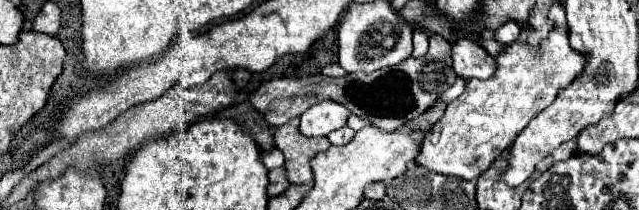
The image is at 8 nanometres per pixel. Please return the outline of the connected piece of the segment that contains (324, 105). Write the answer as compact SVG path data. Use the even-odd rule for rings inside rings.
M319 101L299 117L299 131L305 137L327 137L331 131L341 129L347 123L349 115L351 113L347 107L335 101Z

